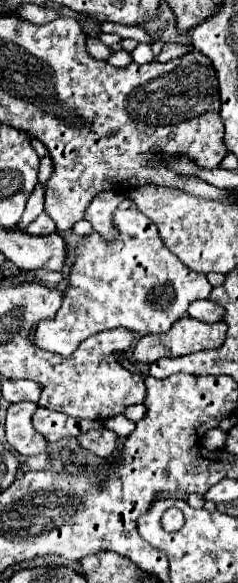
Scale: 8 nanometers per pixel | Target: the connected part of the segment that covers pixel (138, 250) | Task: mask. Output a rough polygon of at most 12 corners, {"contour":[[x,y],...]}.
{"contour":[[137,209],[79,241],[37,347],[69,357],[115,327],[165,333],[207,277]]}

